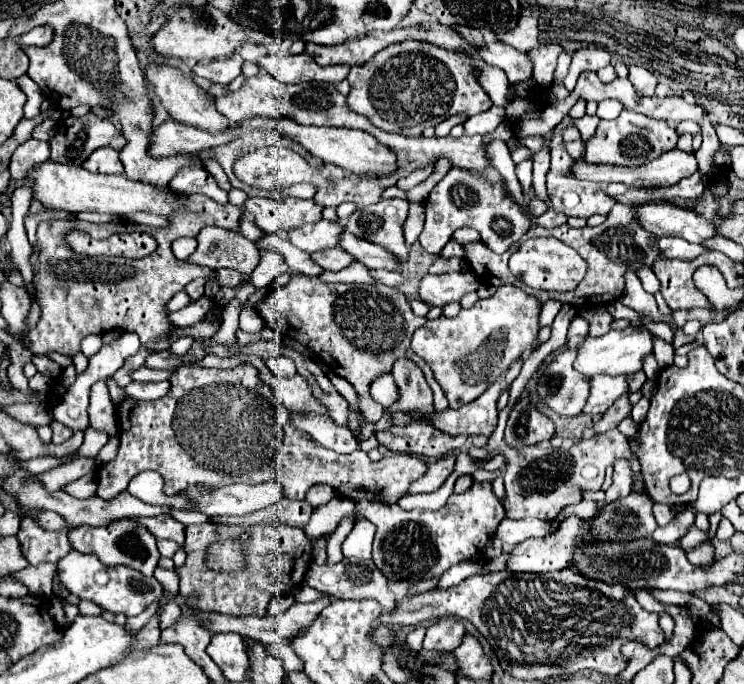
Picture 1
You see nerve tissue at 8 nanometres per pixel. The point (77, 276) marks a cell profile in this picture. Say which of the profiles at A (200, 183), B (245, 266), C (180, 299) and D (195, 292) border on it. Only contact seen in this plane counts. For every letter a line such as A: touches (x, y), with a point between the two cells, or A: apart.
A: touches (204, 195)
B: touches (217, 226)
C: touches (170, 299)
D: touches (197, 278)

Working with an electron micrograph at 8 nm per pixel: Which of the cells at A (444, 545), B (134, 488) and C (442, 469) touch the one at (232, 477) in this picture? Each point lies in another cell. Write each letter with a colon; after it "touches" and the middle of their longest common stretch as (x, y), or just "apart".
A: touches (376, 502)
B: touches (159, 475)
C: touches (420, 477)

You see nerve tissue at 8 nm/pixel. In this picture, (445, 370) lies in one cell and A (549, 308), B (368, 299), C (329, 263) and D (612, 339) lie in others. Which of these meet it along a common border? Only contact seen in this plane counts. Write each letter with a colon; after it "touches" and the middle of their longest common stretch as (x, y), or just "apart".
A: touches (539, 315)
B: touches (428, 365)
C: apart
D: apart

